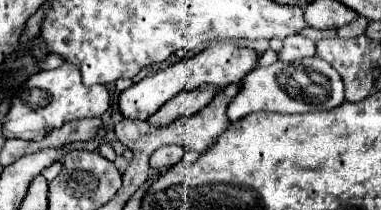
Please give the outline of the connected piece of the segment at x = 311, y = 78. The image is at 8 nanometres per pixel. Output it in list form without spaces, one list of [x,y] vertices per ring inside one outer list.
[[[309,57],[293,63],[277,61],[269,67],[255,67],[249,71],[241,89],[231,99],[227,107],[227,117],[231,121],[239,121],[241,117],[253,111],[277,111],[277,113],[311,113],[311,111],[329,111],[345,101],[343,97],[343,81],[339,73],[323,59]]]

